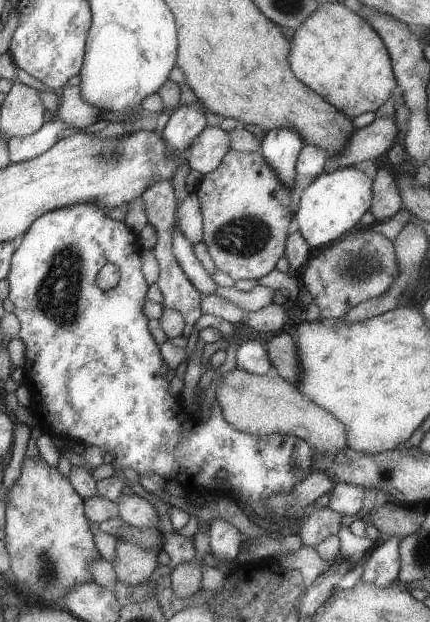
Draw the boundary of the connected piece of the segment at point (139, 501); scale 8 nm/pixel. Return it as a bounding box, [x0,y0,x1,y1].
[117,494,160,529]

